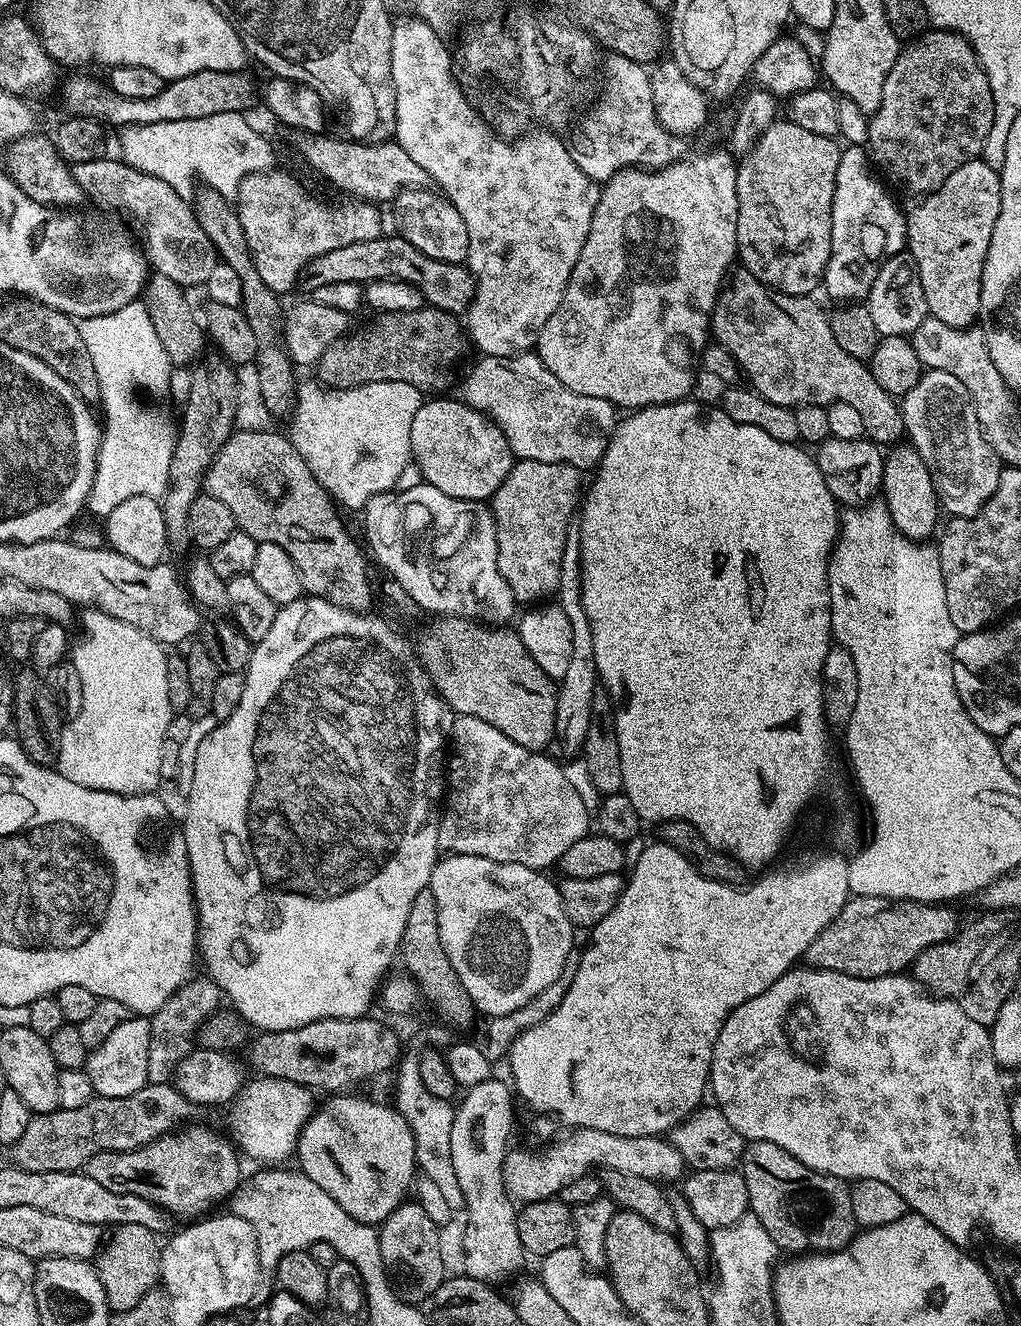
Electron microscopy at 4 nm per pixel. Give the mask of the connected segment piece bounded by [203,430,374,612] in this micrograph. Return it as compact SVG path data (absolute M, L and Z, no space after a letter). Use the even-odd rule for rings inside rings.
M233 431L232 435L228 437L227 442L221 444L219 452L217 452L214 459L212 459L212 464L208 467L206 475L204 475L203 487L206 489L207 495L221 500L226 506L226 510L230 510L230 514L234 514L234 522L239 531L250 534L250 538L254 538L257 544L274 542L278 546L282 546L282 550L286 550L286 554L290 554L290 562L294 562L294 566L298 570L301 589L303 589L307 595L317 596L326 602L336 604L339 608L348 608L352 612L368 612L369 609L371 609L372 592L374 596L374 584L372 588L371 582L368 581L368 568L364 562L364 558L360 554L360 550L355 542L348 537L348 532L344 529L343 522L340 521L339 516L336 514L337 509L328 492L325 491L319 481L316 480L314 474L310 470L310 466L302 458L302 454L298 454L298 450L292 445L291 439L289 439L285 433L283 436L280 432Z

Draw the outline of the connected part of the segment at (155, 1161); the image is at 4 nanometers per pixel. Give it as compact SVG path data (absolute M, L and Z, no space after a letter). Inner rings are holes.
M192 1127L177 1130L129 1152L98 1154L90 1158L87 1174L94 1182L106 1186L106 1190L114 1190L114 1194L138 1194L138 1198L146 1198L146 1202L164 1209L169 1217L199 1217L212 1210L207 1208L214 1207L219 1200L227 1201L241 1187L241 1157L214 1129Z

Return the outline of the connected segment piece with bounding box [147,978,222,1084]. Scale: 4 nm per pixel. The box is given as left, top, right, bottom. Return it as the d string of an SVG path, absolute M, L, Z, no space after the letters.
M198 979L181 987L150 1018L151 1036L147 1078L151 1084L167 1084L175 1075L175 1068L182 1058L189 1055L196 1046L196 1037L201 1025L209 1016L219 1011L222 993L211 981Z

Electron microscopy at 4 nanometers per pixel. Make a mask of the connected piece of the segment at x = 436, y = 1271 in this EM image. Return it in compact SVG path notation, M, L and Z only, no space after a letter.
M417 1202L399 1204L378 1228L378 1243L384 1275L393 1292L400 1299L415 1306L423 1305L423 1300L435 1297L446 1277L442 1268L441 1251L438 1250L439 1227Z

